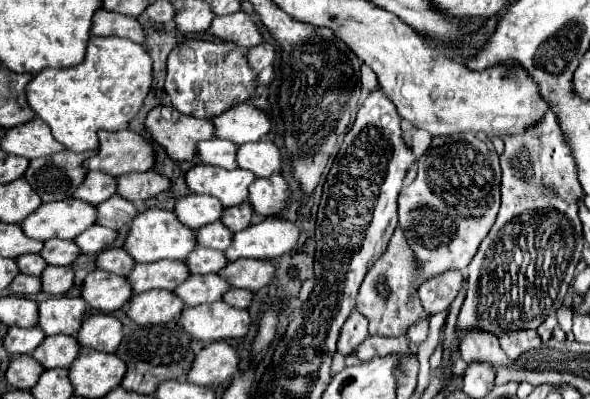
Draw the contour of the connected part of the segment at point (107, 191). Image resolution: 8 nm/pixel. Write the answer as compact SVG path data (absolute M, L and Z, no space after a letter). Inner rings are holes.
M89 171L87 177L83 179L83 185L75 189L73 197L79 197L81 201L87 201L89 205L99 205L111 195L115 195L115 179L105 173Z

